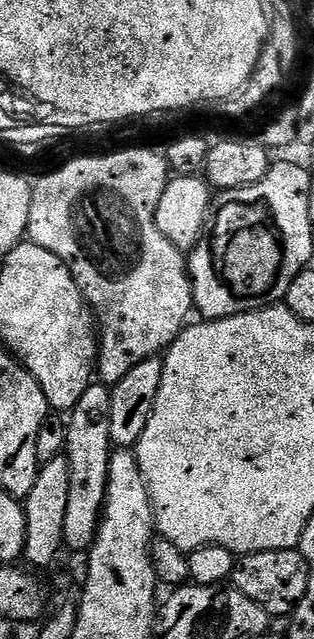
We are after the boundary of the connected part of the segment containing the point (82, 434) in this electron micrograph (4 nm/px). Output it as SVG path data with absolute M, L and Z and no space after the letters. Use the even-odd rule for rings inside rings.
M100 381L89 384L89 388L79 397L72 411L68 412L65 432L64 456L69 461L71 473L71 489L67 493L67 517L63 520L63 533L65 534L65 547L68 550L88 552L97 536L97 527L101 524L101 513L105 509L105 494L109 484L109 457L114 450L111 441L111 397L110 388Z

